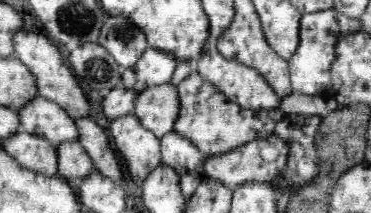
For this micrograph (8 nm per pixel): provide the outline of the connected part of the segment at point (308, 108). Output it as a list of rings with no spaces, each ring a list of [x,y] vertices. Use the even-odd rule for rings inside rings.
[[[291,92],[290,96],[283,99],[280,103],[280,109],[285,113],[297,115],[315,115],[321,117],[327,116],[332,110],[340,105],[334,99],[334,95],[327,97],[312,97],[301,93]]]

